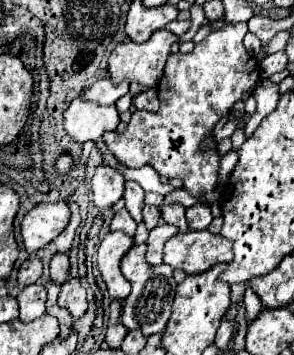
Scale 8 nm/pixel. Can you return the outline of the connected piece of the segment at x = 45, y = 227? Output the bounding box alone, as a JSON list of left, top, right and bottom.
[22,201,70,253]

